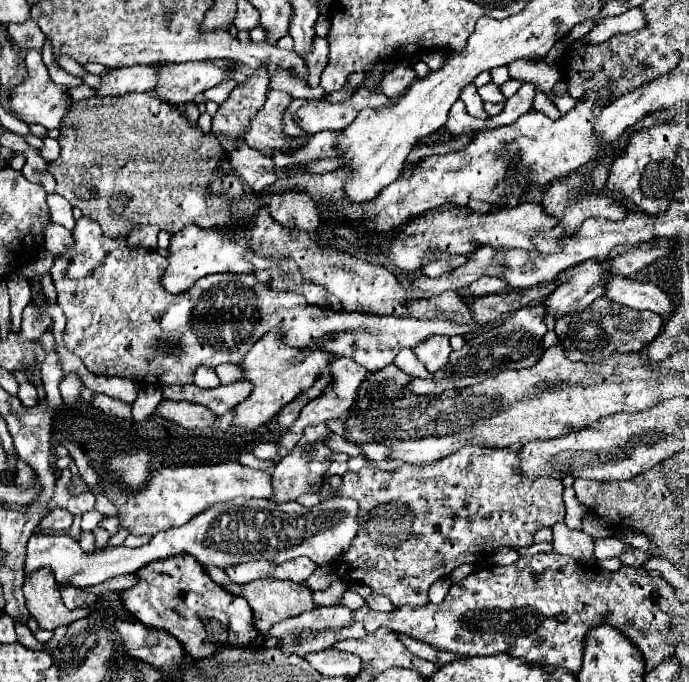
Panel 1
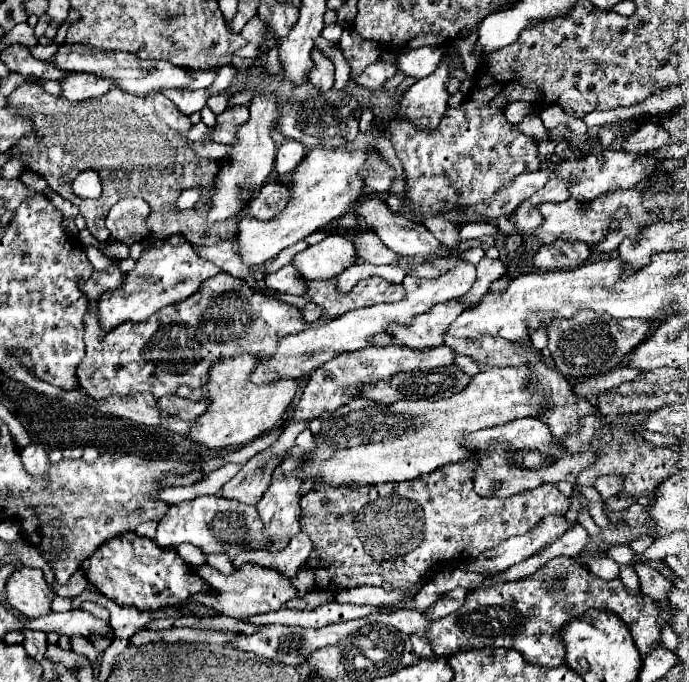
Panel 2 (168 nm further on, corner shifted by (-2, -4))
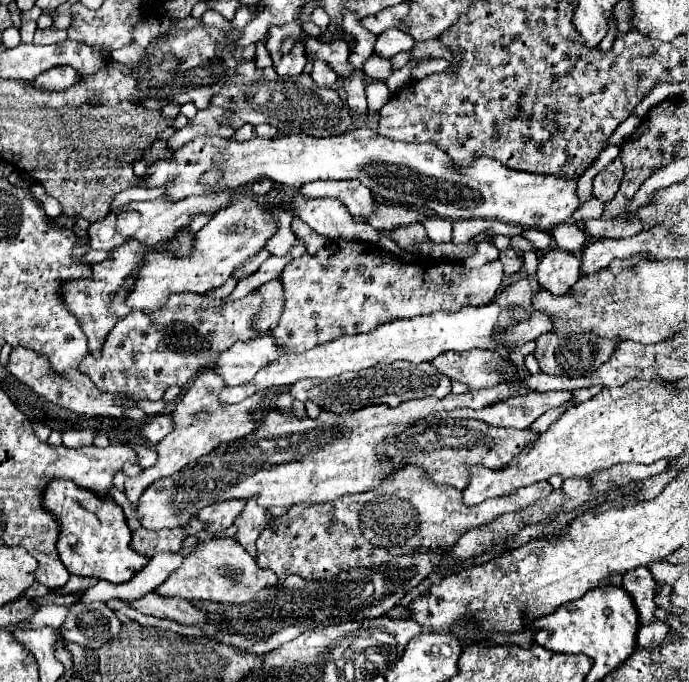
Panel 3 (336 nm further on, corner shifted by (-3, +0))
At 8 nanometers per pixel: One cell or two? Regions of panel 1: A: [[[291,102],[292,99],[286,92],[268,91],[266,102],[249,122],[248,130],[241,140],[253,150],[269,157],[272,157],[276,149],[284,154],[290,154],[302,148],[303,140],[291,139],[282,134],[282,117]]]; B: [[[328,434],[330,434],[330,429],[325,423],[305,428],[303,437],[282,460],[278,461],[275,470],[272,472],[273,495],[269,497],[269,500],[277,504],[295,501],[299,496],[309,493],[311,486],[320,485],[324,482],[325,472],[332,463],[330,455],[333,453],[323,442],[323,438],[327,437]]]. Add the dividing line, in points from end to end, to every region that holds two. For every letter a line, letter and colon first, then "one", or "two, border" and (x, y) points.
A: one
B: one

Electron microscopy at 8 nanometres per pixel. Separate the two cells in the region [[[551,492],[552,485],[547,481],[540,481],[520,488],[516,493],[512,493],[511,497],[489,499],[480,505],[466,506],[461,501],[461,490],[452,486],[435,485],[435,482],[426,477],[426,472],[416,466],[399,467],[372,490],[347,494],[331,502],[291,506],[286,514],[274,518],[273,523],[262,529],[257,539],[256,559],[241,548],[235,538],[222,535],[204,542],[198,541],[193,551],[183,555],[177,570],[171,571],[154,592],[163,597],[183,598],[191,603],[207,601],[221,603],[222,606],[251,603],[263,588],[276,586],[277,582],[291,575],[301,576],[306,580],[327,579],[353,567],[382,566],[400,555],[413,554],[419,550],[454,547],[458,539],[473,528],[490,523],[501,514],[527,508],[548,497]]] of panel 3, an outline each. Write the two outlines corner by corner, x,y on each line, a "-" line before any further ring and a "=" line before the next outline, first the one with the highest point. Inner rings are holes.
403,466
396,468
372,490
347,494
331,502
291,506
286,514
274,518
273,523
262,529
257,539
255,560
260,568
276,574
279,581
291,575
301,576
306,580
327,579
353,567
382,566
400,555
413,554
419,550
454,547
458,539
473,528
490,523
501,514
527,508
536,501
548,497
551,492
552,485
547,481
540,481
520,488
516,493
512,493
511,497
489,499
480,505
466,506
461,501
461,490
452,486
435,485
421,468
=
218,536
195,545
193,551
185,553
177,570
171,571
154,592
163,597
178,597
192,601
207,601
233,605
251,603
263,588
276,586
279,582
271,570
262,569
257,560
236,542
235,538

